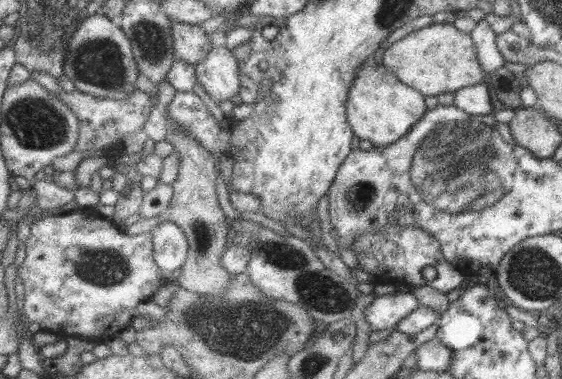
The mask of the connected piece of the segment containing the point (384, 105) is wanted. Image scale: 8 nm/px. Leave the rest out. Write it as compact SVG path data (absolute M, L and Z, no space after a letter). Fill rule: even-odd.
M374 56L363 65L349 101L349 122L360 140L371 141L375 146L389 146L405 137L425 113L422 91L407 86L389 67L375 63Z

